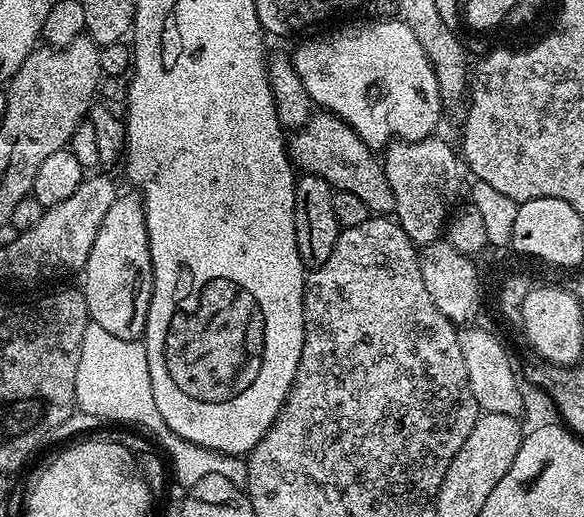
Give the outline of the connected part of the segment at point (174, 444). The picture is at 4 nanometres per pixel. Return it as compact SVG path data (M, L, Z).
M87 323L84 345L80 345L80 365L76 369L76 407L79 412L83 411L94 419L111 419L114 423L139 423L140 426L147 427L160 447L162 442L161 450L168 456L173 482L175 479L182 489L196 485L196 481L200 481L200 477L208 477L208 473L220 473L220 477L228 477L232 485L240 488L246 486L248 471L245 458L222 455L219 451L198 447L168 429L164 417L160 417L160 409L156 409L156 397L152 397L145 342L137 339L124 341L121 337L108 333L108 329L100 329L100 325Z

